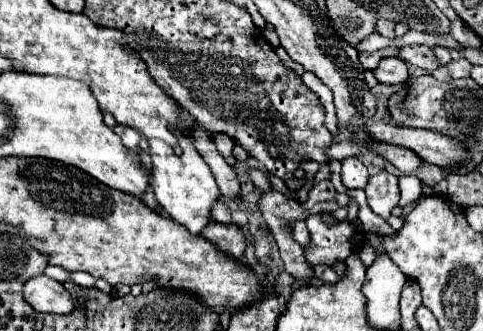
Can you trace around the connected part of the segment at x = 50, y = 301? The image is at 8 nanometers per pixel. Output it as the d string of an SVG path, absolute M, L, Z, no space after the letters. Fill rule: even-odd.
M49 276L31 278L31 282L23 286L23 296L39 314L71 314L75 310L75 300L69 290Z

